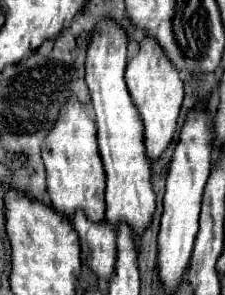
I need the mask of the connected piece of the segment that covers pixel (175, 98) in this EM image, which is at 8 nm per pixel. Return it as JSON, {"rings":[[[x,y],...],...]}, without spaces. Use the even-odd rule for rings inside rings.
{"rings":[[[144,35],[138,45],[138,55],[132,57],[126,65],[126,85],[144,121],[144,145],[148,157],[158,159],[176,133],[178,115],[184,99],[184,83],[178,75],[178,69],[170,63],[170,59],[166,59],[166,51],[152,35]]]}

